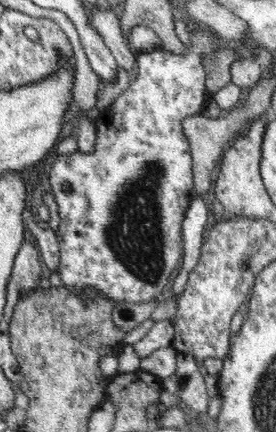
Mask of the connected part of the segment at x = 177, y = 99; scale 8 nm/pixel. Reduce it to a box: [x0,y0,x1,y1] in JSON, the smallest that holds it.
[51,33,227,303]

